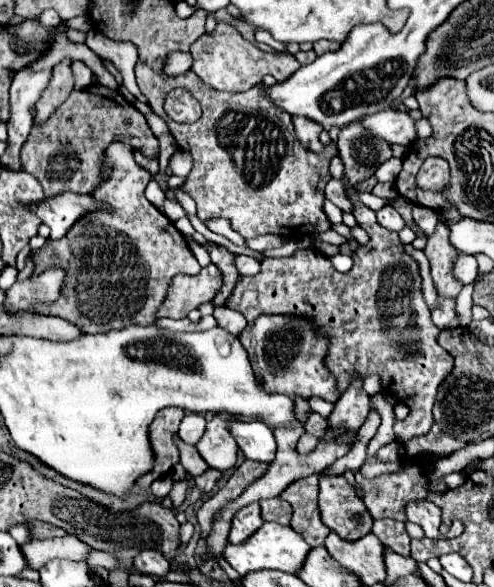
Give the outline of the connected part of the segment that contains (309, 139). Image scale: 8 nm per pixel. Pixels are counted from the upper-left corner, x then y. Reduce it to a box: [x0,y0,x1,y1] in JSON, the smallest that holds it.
[293,116,323,148]

